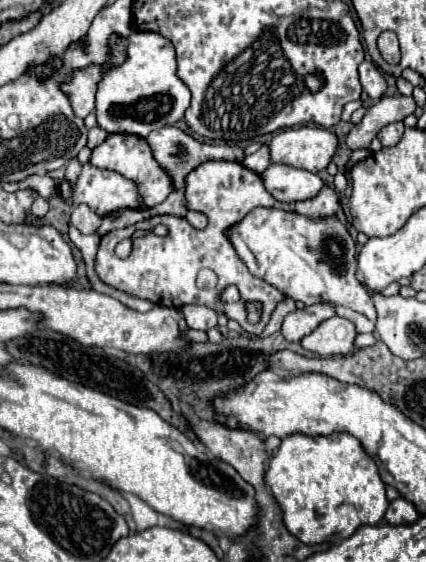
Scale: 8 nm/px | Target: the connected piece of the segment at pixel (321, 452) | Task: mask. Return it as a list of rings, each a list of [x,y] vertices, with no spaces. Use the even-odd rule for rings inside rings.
[[[295,432],[285,436],[269,462],[265,482],[283,510],[287,530],[305,544],[333,540],[335,528],[375,526],[389,506],[377,464],[351,434],[307,436]]]

